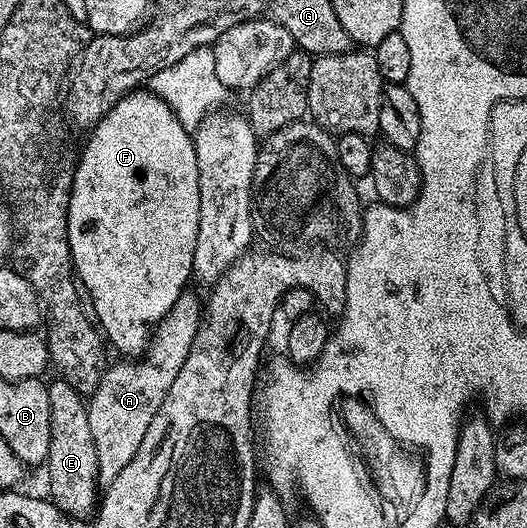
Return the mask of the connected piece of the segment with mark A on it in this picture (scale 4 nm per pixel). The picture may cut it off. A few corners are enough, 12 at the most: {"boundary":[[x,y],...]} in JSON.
{"boundary":[[183,291],[88,396],[98,482],[132,462],[198,333]]}

